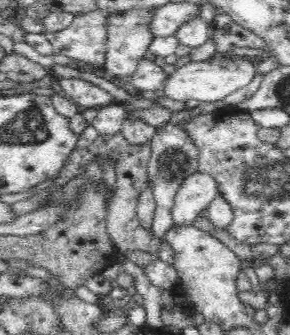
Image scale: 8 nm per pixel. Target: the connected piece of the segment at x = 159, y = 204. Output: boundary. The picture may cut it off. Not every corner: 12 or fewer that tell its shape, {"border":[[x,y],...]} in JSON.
{"border":[[177,125],[151,139],[148,181],[156,200],[152,231],[158,258],[174,267],[165,242],[181,184],[197,172],[193,139]]}

